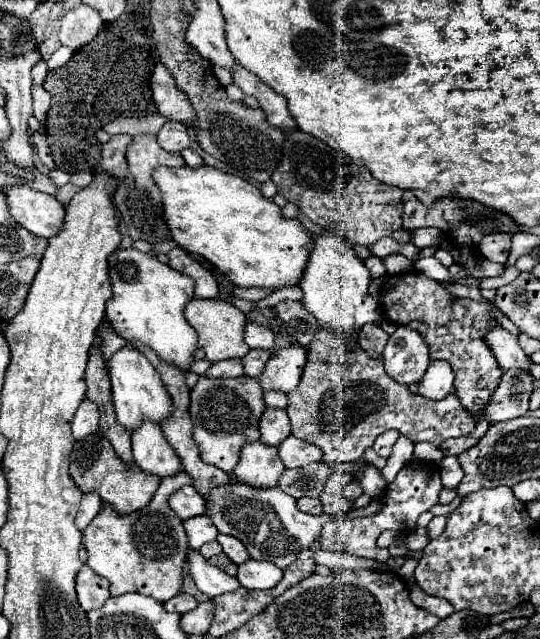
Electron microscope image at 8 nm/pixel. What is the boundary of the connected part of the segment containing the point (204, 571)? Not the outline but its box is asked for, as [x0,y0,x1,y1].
[187,549,241,597]

